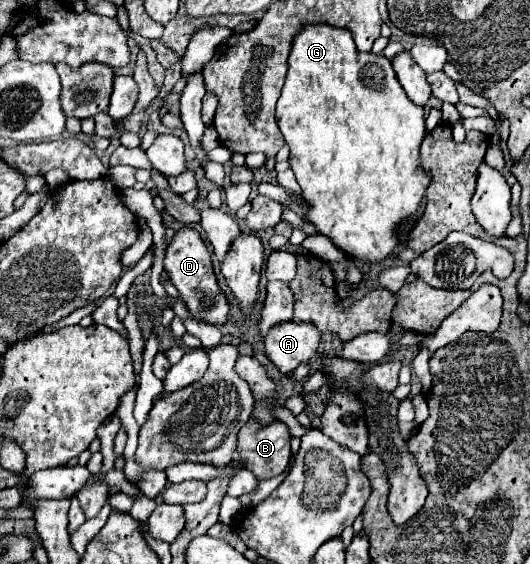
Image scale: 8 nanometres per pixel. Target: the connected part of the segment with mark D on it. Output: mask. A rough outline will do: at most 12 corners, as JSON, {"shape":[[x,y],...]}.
{"shape":[[185,226],[165,272],[195,320],[223,326],[231,304],[197,230]]}

